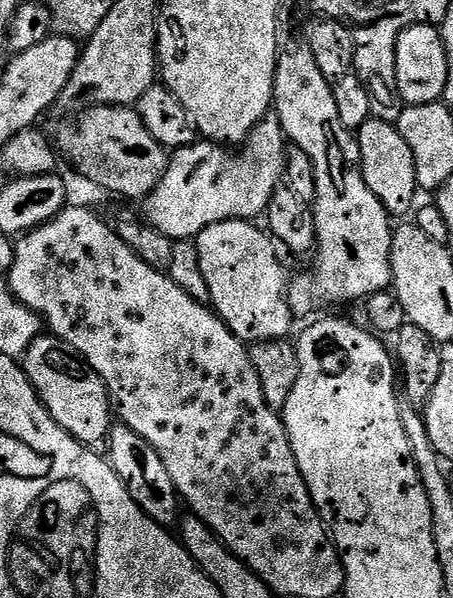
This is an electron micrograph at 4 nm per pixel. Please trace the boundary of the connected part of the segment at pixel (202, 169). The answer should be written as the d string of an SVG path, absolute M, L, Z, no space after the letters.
M269 111L254 127L246 144L239 151L233 151L223 144L207 139L197 140L194 145L175 150L168 158L168 169L164 178L154 187L154 191L143 198L143 220L153 225L162 235L173 239L194 239L206 227L219 221L247 221L256 219L268 208L276 189L281 188L288 168L289 142L284 136L284 128L274 111Z

